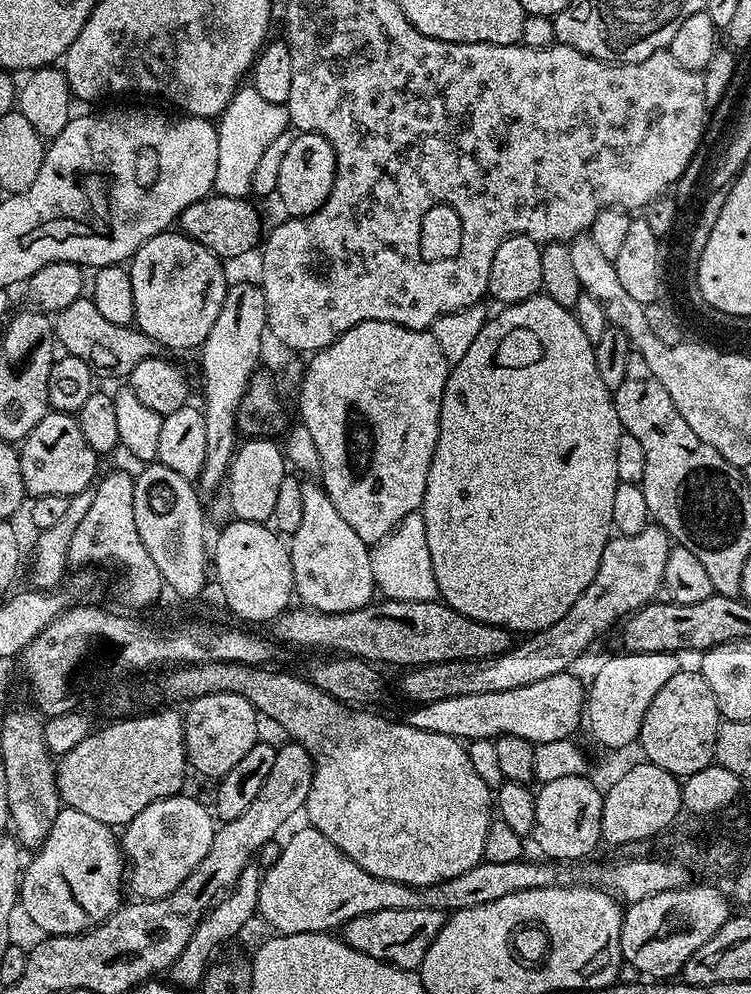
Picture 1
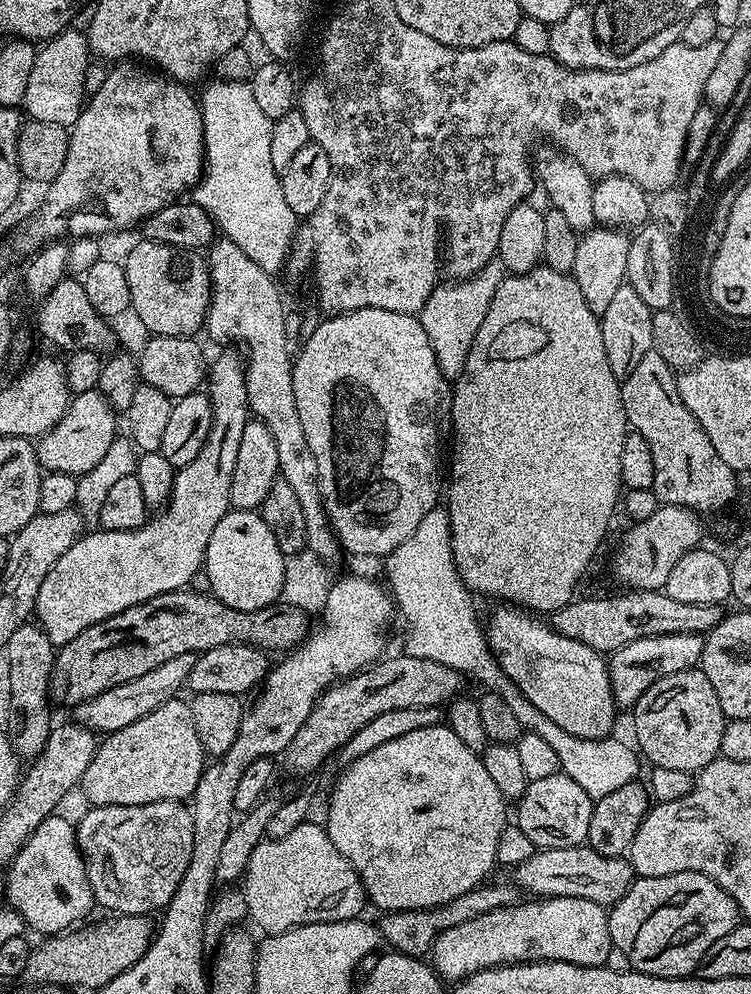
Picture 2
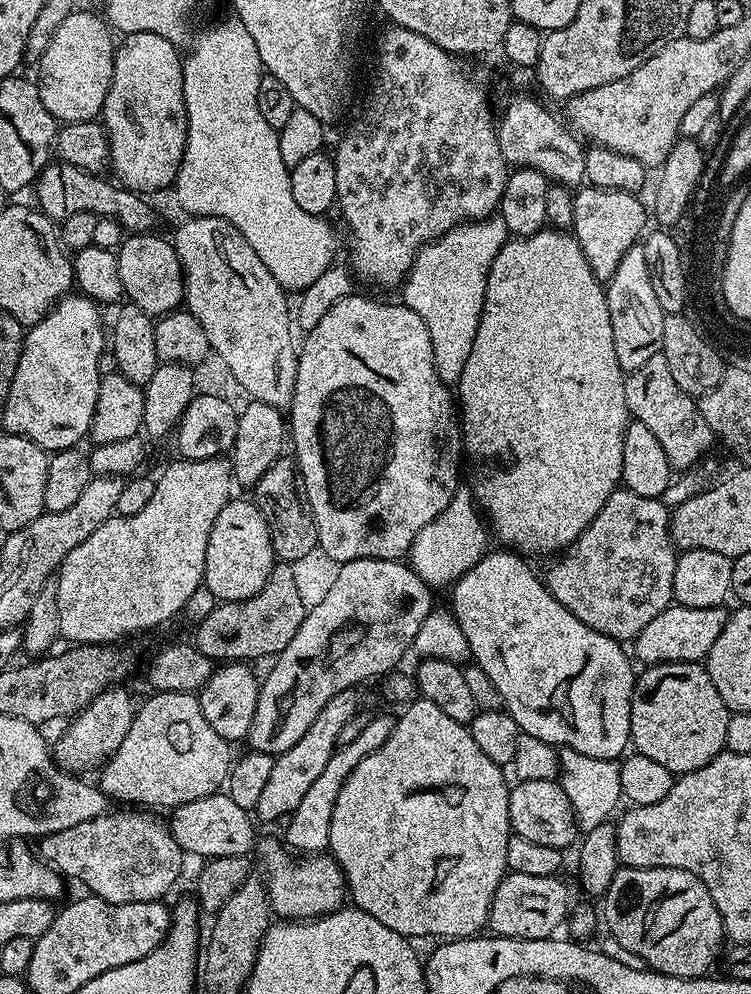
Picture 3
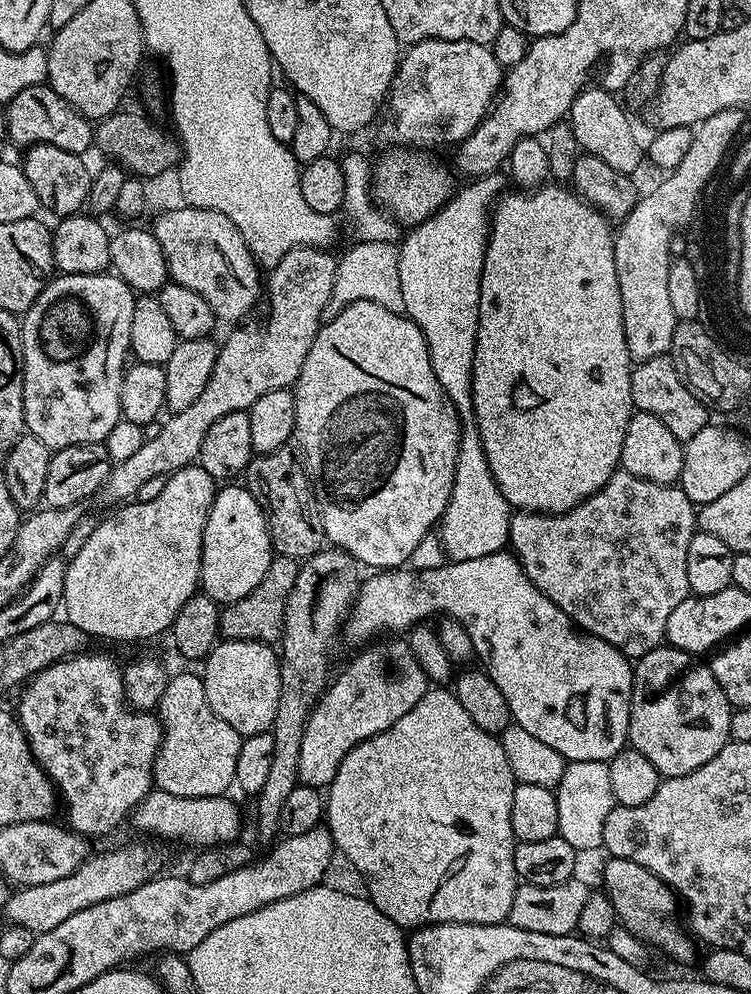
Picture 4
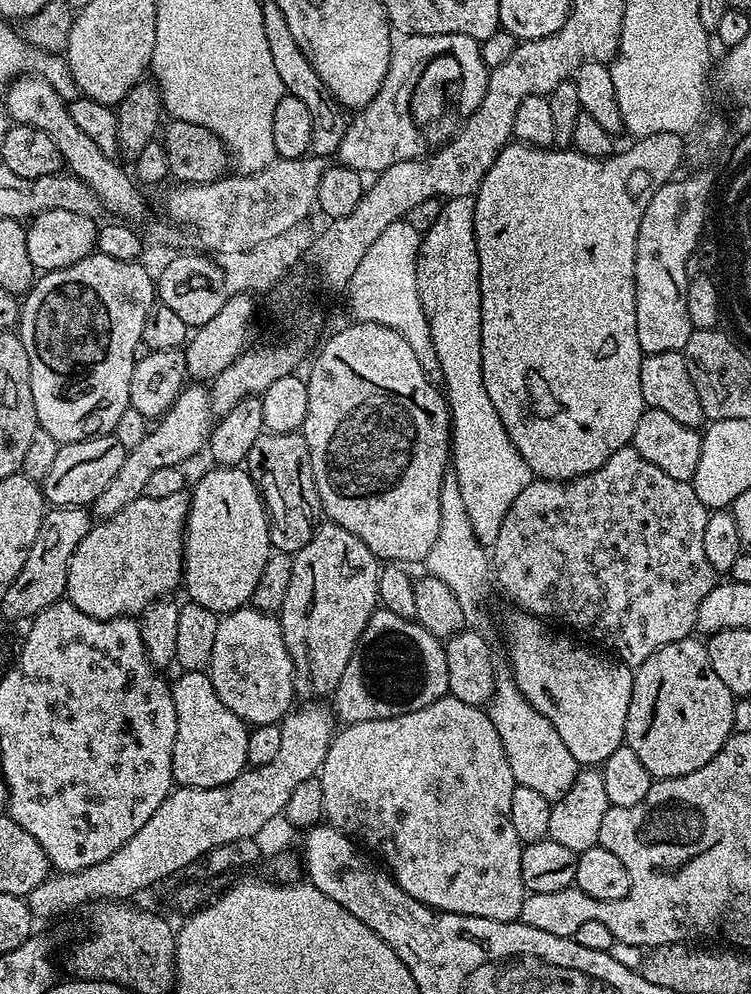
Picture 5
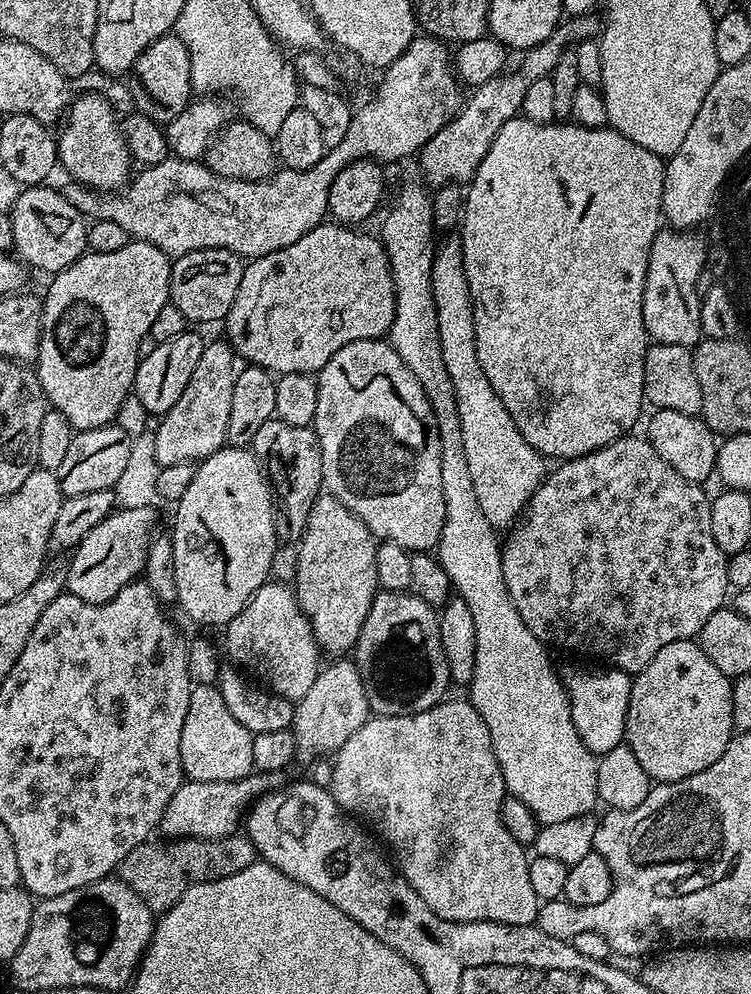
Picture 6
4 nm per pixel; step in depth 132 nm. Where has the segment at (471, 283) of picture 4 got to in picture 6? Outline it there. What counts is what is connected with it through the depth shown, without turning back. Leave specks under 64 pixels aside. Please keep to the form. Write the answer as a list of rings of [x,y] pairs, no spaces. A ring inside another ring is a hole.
[[[445,235],[437,243],[432,289],[434,310],[438,310],[442,358],[454,382],[454,398],[458,398],[458,418],[462,418],[462,442],[466,462],[470,466],[470,478],[474,482],[474,494],[490,526],[504,530],[523,513],[528,499],[544,479],[546,460],[538,450],[534,450],[534,446],[530,446],[530,442],[526,442],[526,438],[522,438],[522,434],[518,434],[518,426],[514,426],[510,410],[502,406],[502,398],[498,398],[494,386],[490,386],[490,378],[486,378],[486,370],[482,370],[482,362],[478,362],[474,310],[459,235]]]

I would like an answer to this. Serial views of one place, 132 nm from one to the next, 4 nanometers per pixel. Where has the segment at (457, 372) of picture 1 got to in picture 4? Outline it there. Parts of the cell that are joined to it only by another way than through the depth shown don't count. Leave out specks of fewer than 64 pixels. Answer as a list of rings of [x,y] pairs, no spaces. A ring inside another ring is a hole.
[[[541,186],[531,194],[516,194],[520,196],[501,195],[491,217],[490,231],[488,234],[488,245],[484,255],[484,265],[482,266],[482,282],[480,283],[480,321],[478,322],[478,338],[476,339],[476,349],[474,350],[474,370],[472,371],[472,412],[476,416],[476,433],[482,438],[482,446],[486,450],[486,462],[496,479],[498,490],[506,498],[506,502],[513,510],[522,512],[569,512],[574,506],[582,503],[587,496],[594,495],[620,468],[620,455],[622,454],[622,438],[626,438],[626,426],[630,422],[634,411],[632,402],[632,391],[630,382],[632,381],[632,370],[634,361],[630,350],[626,350],[626,334],[622,326],[622,290],[618,290],[618,270],[614,264],[614,228],[608,217],[600,212],[596,207],[592,207],[585,199],[581,198],[568,186],[552,186],[548,188]]]

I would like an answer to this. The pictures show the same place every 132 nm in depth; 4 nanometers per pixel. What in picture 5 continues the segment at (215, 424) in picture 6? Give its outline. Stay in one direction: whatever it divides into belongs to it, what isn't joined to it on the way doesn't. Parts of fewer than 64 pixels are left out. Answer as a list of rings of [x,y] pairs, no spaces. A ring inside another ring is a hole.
[[[200,382],[189,383],[168,407],[168,411],[155,421],[154,427],[146,434],[146,438],[142,438],[141,444],[125,451],[124,461],[118,469],[118,474],[110,478],[106,490],[102,490],[102,494],[98,494],[98,498],[90,505],[93,517],[108,520],[114,514],[118,514],[118,510],[126,510],[130,502],[144,495],[147,480],[161,466],[183,465],[184,460],[198,455],[199,452],[203,453],[208,437],[212,435],[213,427],[214,417],[208,388]]]

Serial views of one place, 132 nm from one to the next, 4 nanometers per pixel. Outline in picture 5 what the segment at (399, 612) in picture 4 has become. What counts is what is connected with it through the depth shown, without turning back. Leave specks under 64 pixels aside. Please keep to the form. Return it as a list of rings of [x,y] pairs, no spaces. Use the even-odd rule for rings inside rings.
[[[512,610],[504,620],[504,640],[508,643],[508,652],[512,655],[511,679],[515,680],[516,688],[542,714],[550,720],[554,730],[562,737],[566,750],[574,754],[576,763],[581,766],[600,766],[614,750],[624,744],[624,727],[626,714],[630,710],[632,697],[633,669],[619,658],[603,654],[599,656],[580,644],[575,644],[568,636],[563,636],[555,627],[546,627],[545,621],[532,616],[523,610]]]

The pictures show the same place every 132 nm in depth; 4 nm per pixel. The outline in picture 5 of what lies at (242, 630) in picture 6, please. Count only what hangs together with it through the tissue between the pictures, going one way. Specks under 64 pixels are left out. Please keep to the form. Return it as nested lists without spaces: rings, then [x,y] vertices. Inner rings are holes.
[[[251,606],[237,608],[235,612],[221,615],[219,617],[217,633],[214,639],[213,654],[210,655],[210,662],[206,671],[209,678],[214,682],[214,690],[218,694],[218,698],[222,698],[222,702],[226,702],[226,706],[230,706],[230,710],[234,710],[234,714],[238,714],[238,718],[242,718],[245,724],[249,726],[255,726],[257,724],[279,724],[289,712],[293,711],[294,697],[296,695],[296,691],[294,690],[294,678],[296,677],[296,671],[292,665],[290,650],[286,650],[286,638],[282,638],[282,626],[275,615],[260,612],[258,609]]]

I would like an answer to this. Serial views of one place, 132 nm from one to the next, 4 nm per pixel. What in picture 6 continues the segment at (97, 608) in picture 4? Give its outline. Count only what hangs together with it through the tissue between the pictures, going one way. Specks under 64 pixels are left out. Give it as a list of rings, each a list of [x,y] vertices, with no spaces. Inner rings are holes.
[[[155,507],[126,509],[120,508],[107,516],[71,553],[68,560],[67,591],[82,598],[87,604],[105,604],[126,585],[132,583],[144,571],[148,557],[148,542],[154,535],[156,524]]]

